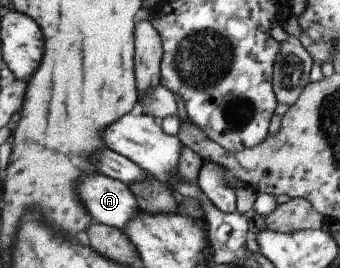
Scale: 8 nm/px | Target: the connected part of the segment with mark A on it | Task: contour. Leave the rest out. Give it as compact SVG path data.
M100 174L86 176L76 190L84 208L96 222L120 231L136 212L136 197L132 196L127 185L114 178Z

